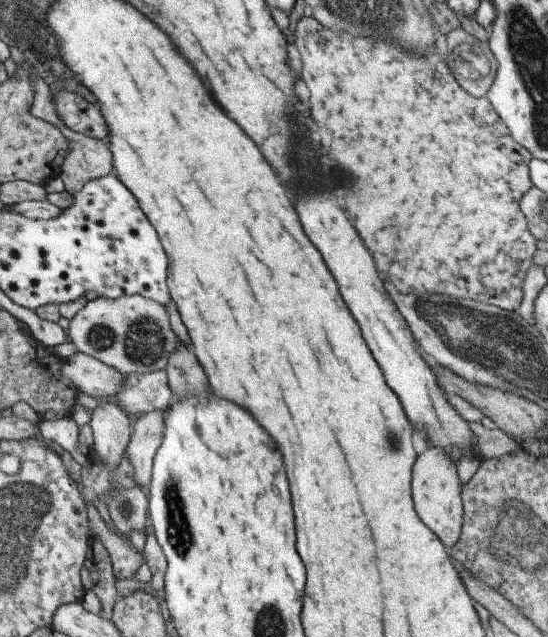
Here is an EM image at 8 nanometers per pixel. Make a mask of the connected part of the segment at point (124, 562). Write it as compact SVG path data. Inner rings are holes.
M87 503L87 507L90 529L108 550L116 578L134 577L137 569L145 561L143 553L137 552L126 536L114 533L102 525L101 518L92 507L92 504Z

